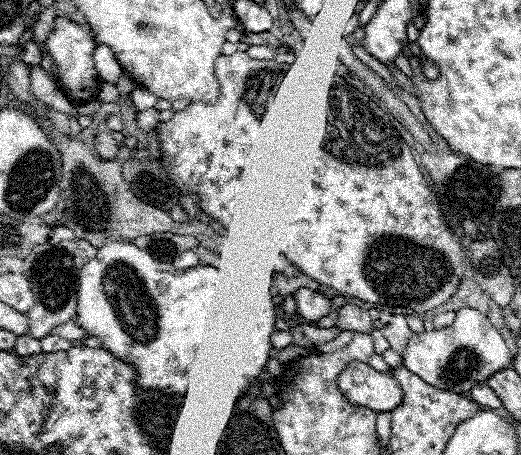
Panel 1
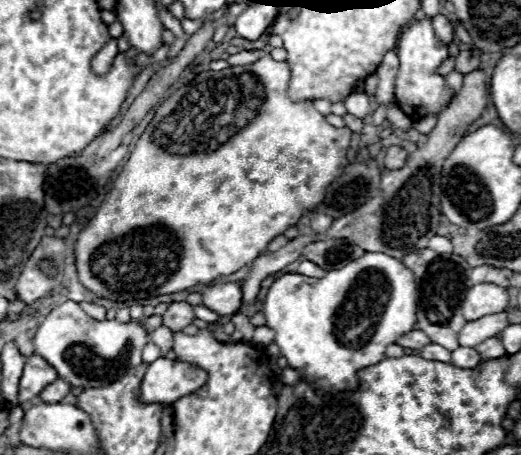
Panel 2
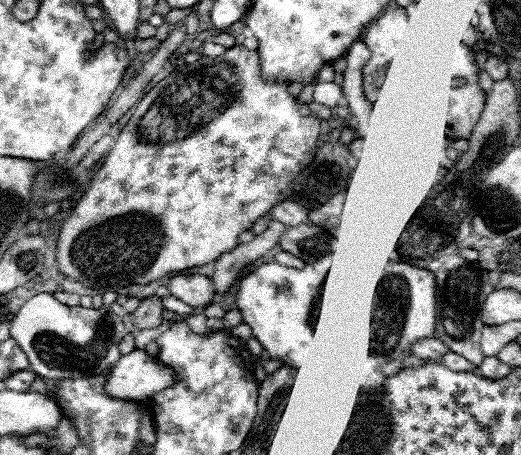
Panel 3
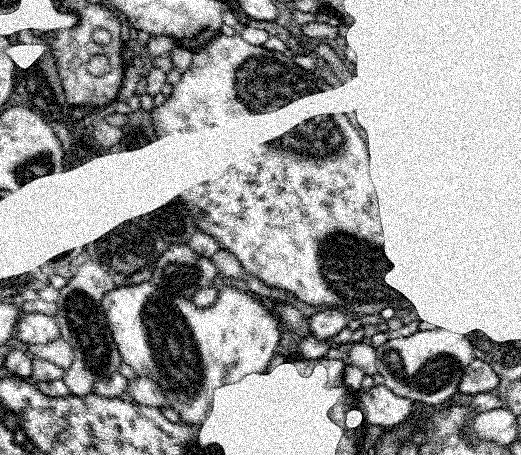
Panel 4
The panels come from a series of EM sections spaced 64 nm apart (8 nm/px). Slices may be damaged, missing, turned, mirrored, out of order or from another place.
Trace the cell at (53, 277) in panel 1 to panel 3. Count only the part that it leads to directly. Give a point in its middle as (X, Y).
(462, 287)

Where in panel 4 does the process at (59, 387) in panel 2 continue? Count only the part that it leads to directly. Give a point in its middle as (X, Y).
(482, 402)

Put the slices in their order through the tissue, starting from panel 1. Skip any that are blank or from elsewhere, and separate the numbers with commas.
1, 2, 3, 4

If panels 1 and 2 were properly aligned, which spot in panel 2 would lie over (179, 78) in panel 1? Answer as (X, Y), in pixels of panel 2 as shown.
(324, 84)

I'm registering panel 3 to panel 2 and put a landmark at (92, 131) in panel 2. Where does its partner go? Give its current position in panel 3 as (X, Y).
(76, 125)

